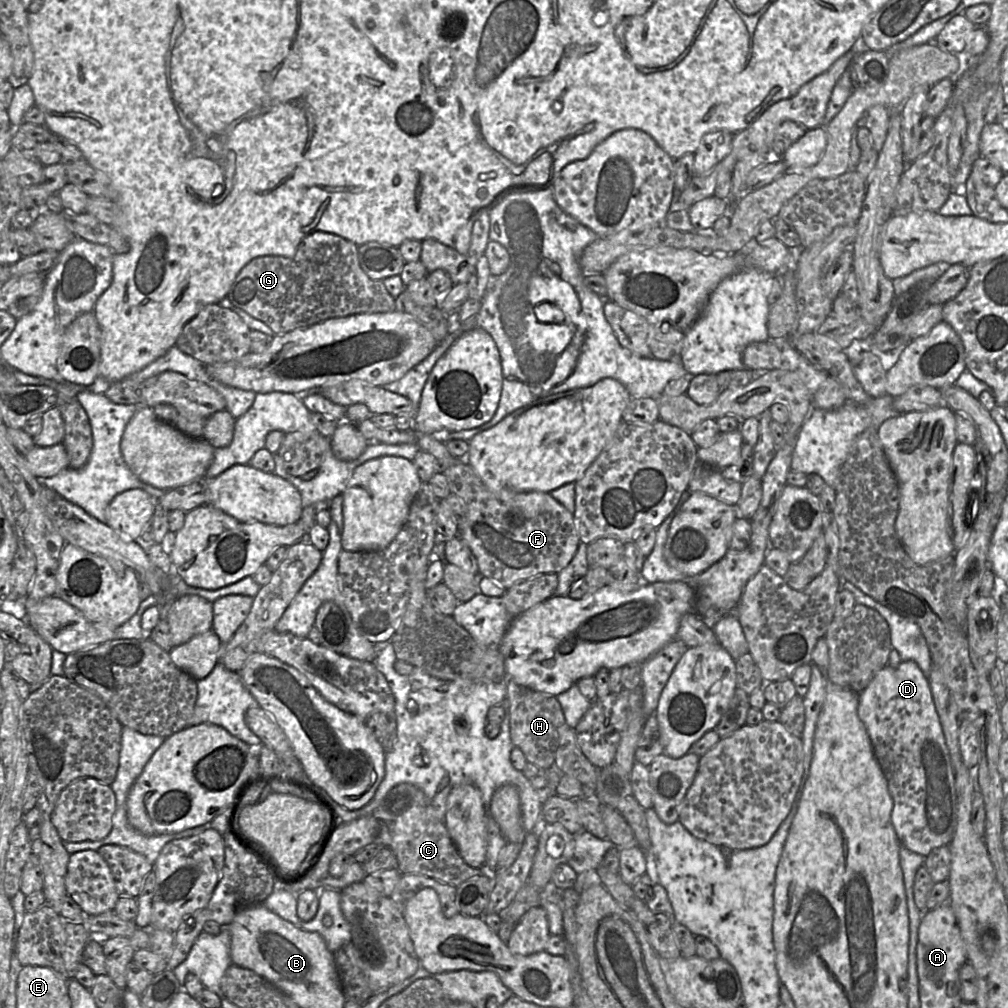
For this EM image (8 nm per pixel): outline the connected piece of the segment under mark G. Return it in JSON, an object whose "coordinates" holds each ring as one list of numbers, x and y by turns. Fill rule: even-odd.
{"coordinates":[[334,233,312,234,303,240,292,257,252,259,238,273,227,296,235,306,264,322,276,335,331,318,395,311,396,299,384,283,371,279,361,268,358,247]]}

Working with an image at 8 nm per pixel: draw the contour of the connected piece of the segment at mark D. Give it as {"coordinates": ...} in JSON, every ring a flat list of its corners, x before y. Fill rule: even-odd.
{"coordinates":[[901,661,898,667,893,668,888,665,879,670,868,686,859,693,858,716,865,725,874,755,885,775,888,784,889,793,893,799,893,809,891,812,891,821,901,846,920,854,924,857,929,855,932,850,949,845,956,829,957,824,957,796,955,788,955,776,952,767,950,754,945,742,944,733,939,720,939,716,935,709,934,700,927,677,923,674,915,661]]}

